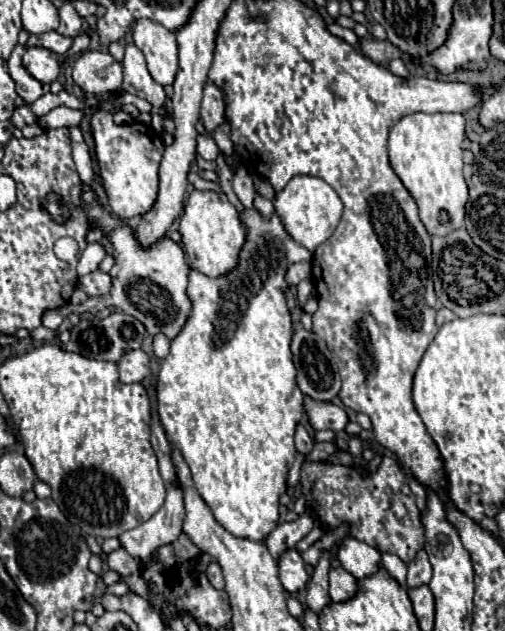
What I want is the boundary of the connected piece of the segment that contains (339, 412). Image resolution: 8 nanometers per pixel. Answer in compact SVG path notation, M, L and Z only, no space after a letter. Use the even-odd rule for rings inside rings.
M305 397L305 409L309 413L309 421L315 429L333 429L335 433L343 431L347 425L347 413L345 409L333 405L333 403L319 403Z

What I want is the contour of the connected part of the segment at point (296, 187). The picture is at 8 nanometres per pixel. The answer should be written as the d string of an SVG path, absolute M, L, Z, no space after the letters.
M299 175L293 177L287 183L287 187L275 195L275 211L279 213L287 233L313 253L323 241L327 241L333 235L335 227L339 225L343 215L343 201L335 193L335 189L327 185L321 177Z

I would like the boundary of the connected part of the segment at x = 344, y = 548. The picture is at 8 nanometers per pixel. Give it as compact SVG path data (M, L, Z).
M351 535L341 539L335 557L339 559L341 567L345 571L349 571L355 579L363 579L363 577L373 575L381 565L379 551L363 541L357 541Z

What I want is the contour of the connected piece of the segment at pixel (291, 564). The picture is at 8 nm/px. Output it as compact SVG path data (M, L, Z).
M295 549L283 551L277 559L277 565L279 565L279 579L281 579L281 585L285 587L285 591L297 593L299 589L305 587L309 577L305 571L305 563Z

